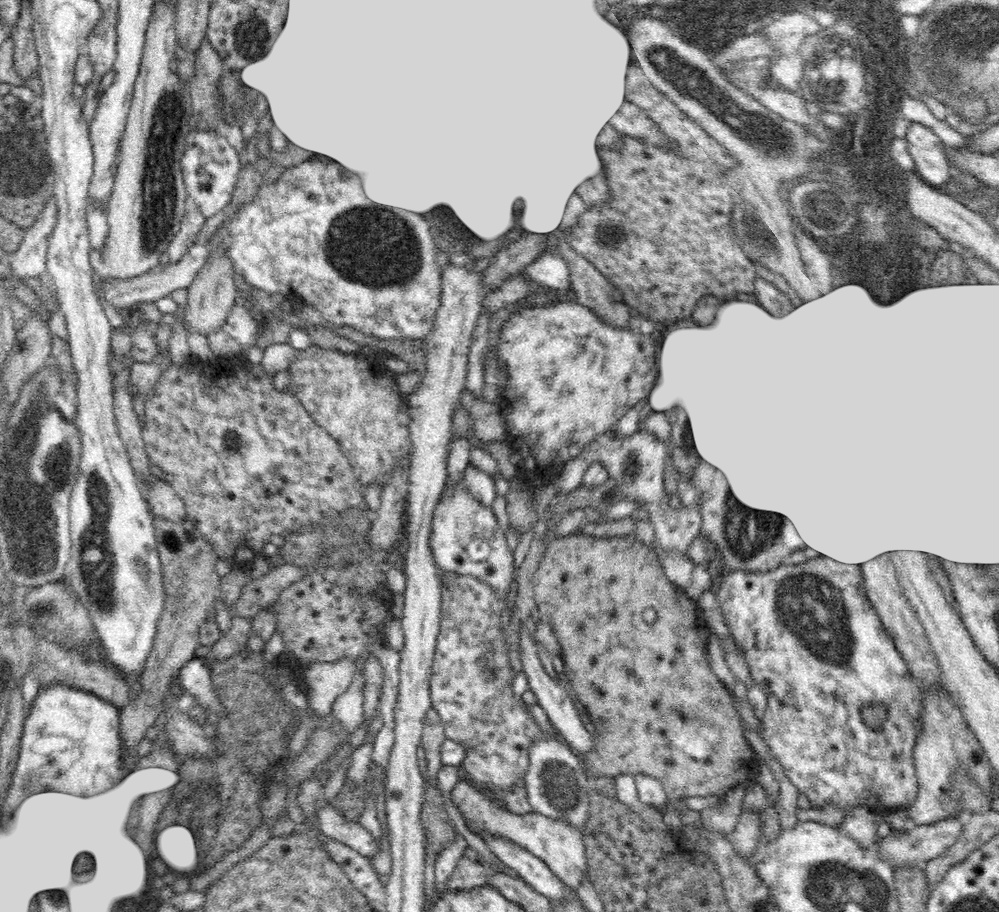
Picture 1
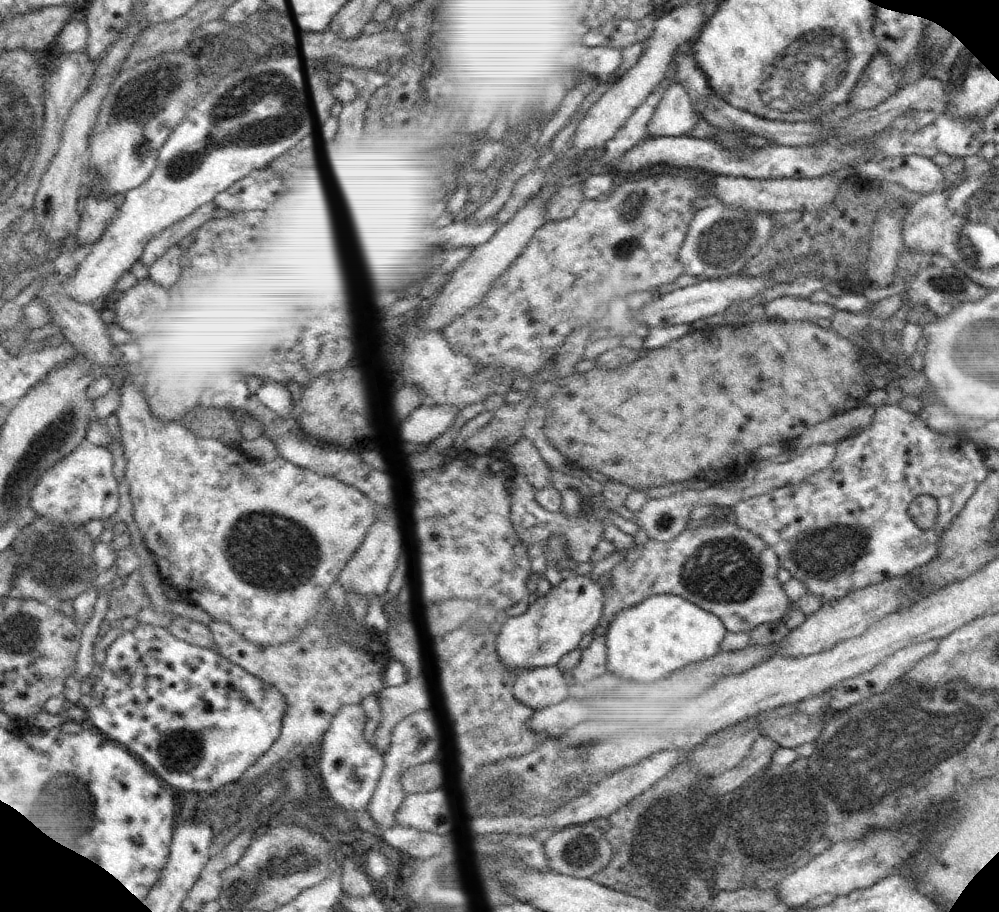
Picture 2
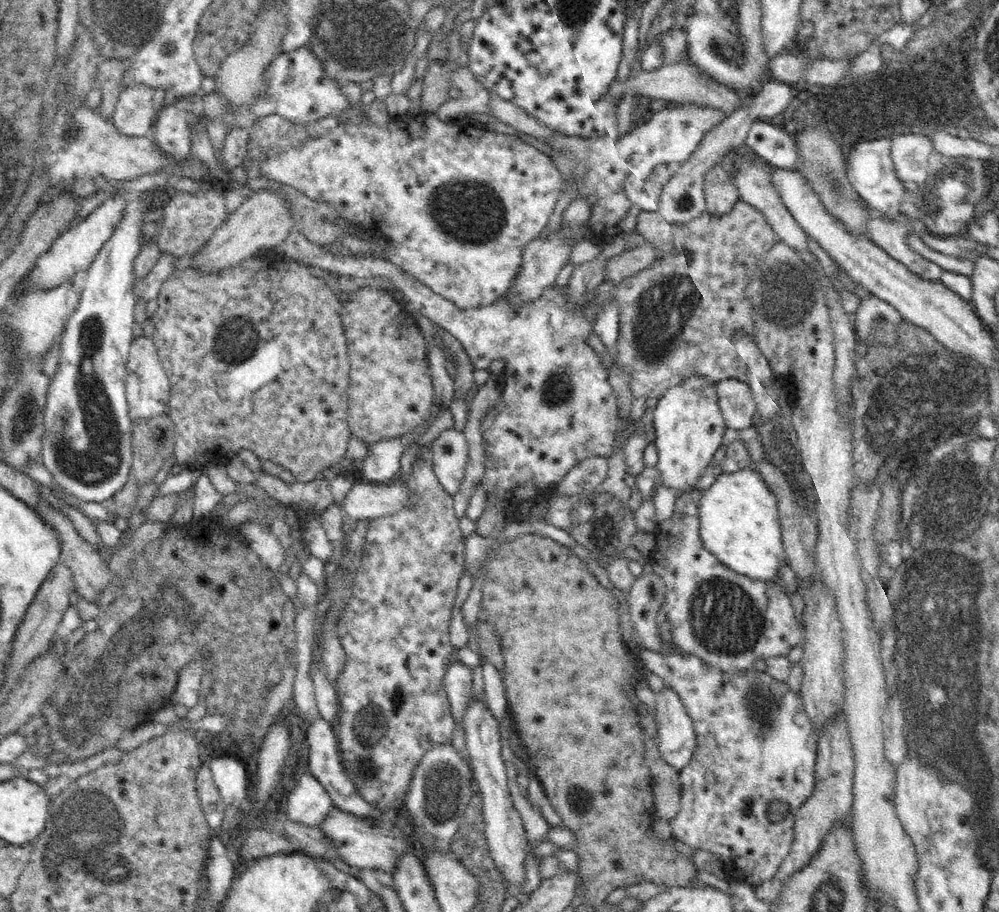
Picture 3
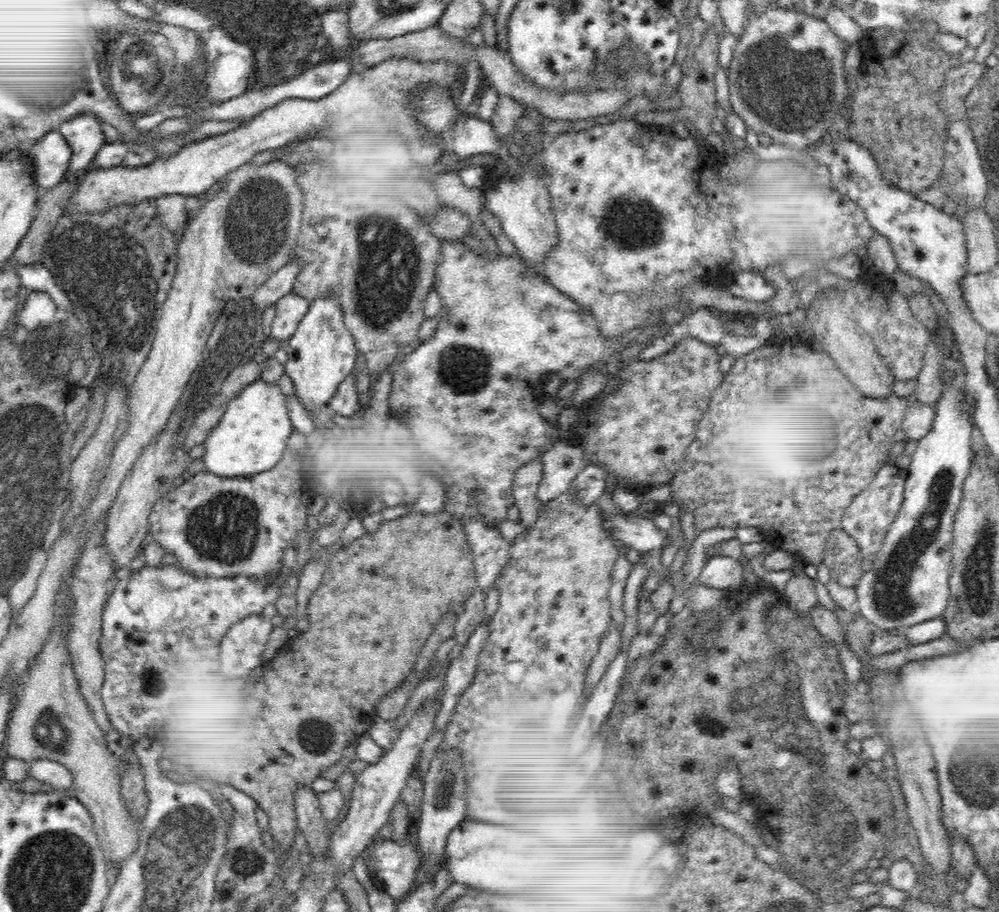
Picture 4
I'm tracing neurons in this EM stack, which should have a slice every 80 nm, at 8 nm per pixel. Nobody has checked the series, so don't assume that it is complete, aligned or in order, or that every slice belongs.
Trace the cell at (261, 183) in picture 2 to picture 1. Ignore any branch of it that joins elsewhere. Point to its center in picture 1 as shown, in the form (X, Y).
(164, 502)

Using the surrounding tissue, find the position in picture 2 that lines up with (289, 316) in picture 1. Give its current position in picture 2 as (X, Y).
(250, 436)

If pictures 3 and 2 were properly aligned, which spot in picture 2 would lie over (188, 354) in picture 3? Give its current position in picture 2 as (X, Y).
(260, 237)

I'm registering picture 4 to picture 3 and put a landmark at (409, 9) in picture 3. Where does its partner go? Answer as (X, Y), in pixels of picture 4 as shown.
(747, 40)

